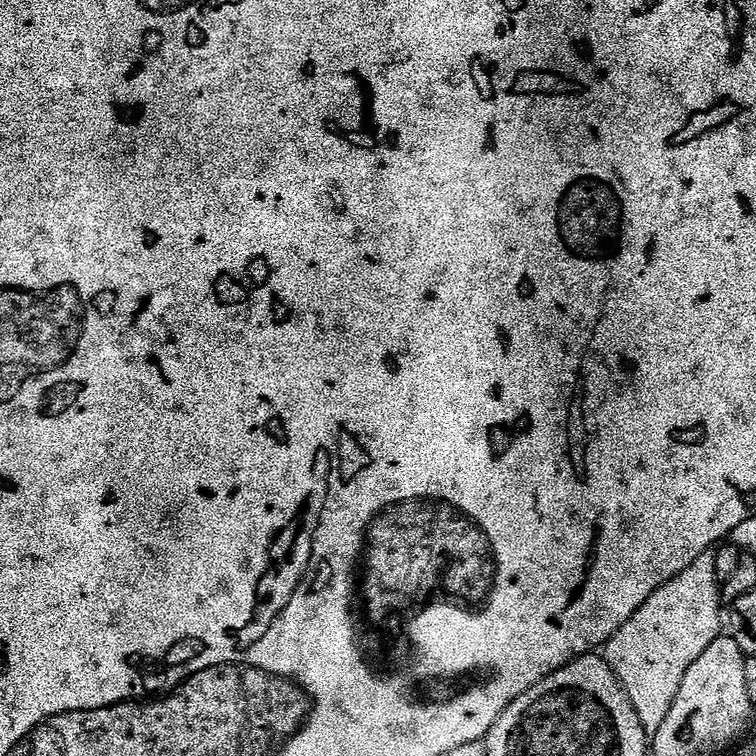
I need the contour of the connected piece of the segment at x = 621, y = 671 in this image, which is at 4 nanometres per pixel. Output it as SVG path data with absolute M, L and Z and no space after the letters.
M715 551L703 552L682 570L682 574L654 590L602 649L603 659L623 686L634 706L634 714L638 714L638 722L642 722L644 732L650 738L656 736L662 722L666 722L666 714L670 714L670 706L674 706L674 698L678 698L678 690L682 690L686 670L702 658L710 642L721 636L725 627L722 583L715 573L715 556Z

